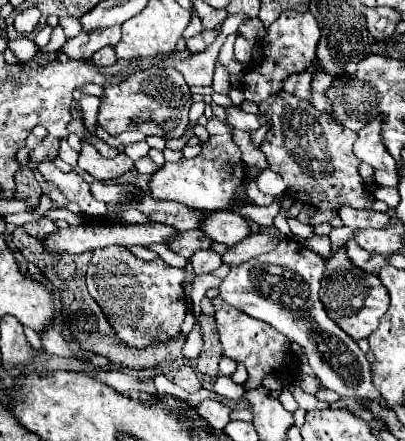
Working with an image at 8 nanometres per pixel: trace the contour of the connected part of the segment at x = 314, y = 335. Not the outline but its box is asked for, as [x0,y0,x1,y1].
[220,239,380,401]

